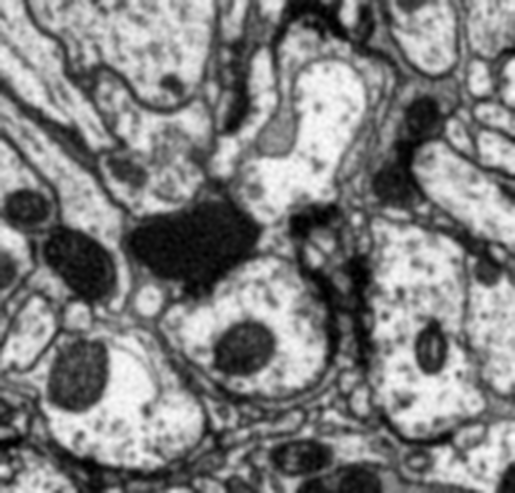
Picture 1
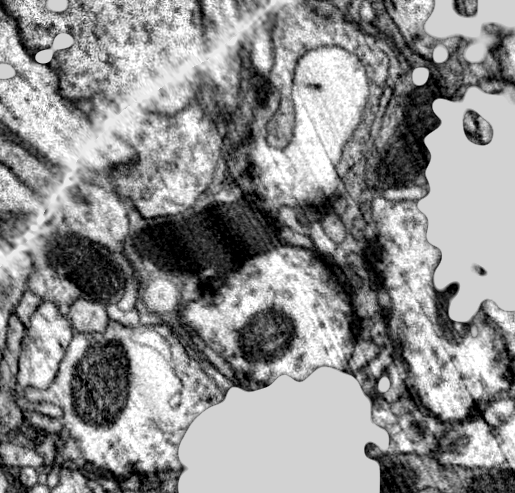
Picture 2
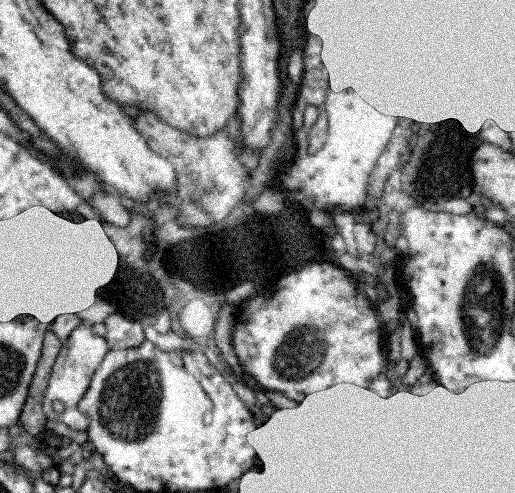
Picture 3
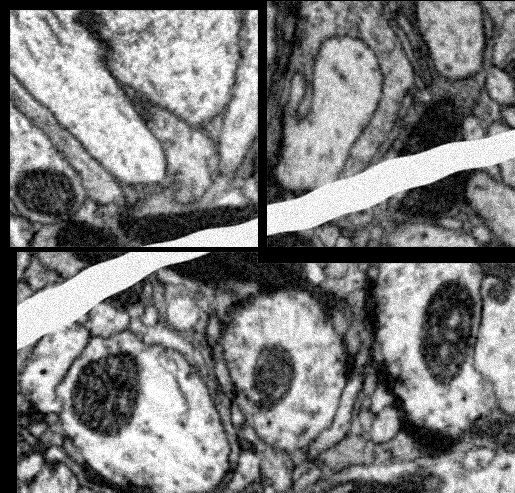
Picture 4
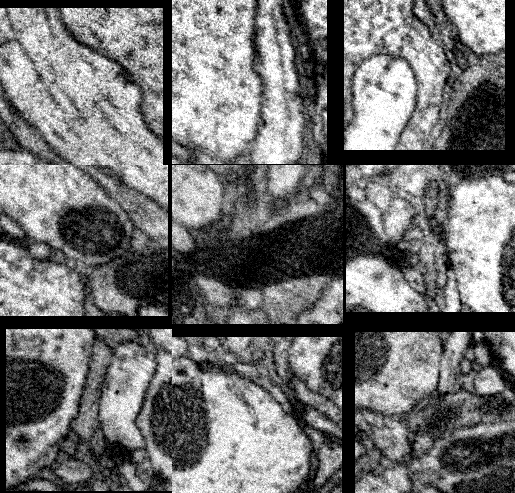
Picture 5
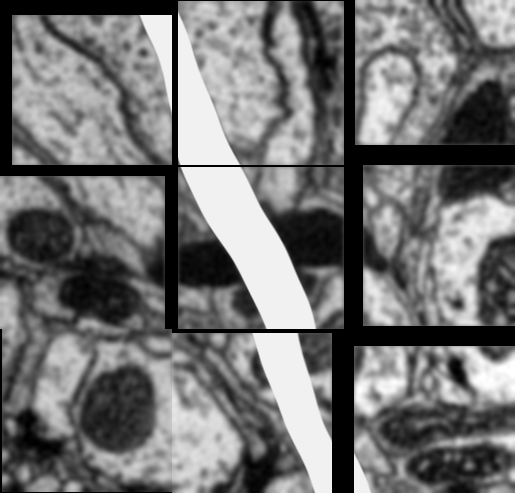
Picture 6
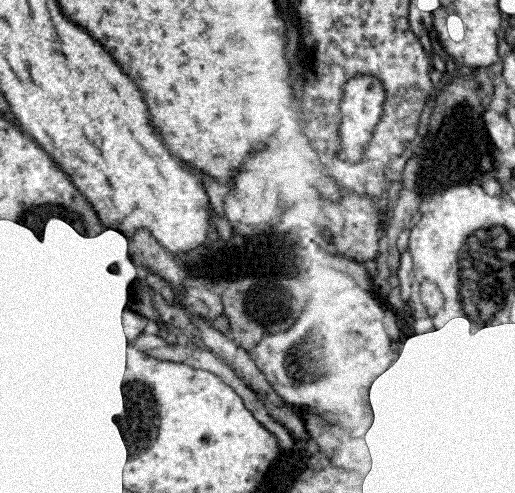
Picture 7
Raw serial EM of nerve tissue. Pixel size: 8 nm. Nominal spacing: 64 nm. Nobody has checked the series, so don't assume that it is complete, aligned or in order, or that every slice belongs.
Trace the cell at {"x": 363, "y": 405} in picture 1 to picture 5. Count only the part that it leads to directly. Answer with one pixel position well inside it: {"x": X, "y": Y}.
{"x": 489, "y": 382}

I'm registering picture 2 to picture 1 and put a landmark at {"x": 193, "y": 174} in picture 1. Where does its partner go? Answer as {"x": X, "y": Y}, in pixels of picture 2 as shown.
{"x": 197, "y": 176}

